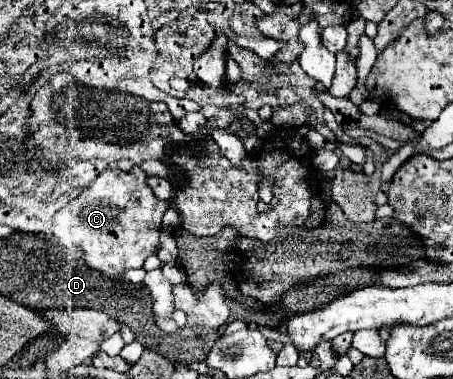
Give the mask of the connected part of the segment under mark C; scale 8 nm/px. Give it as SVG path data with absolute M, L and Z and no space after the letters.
M132 167L130 171L114 171L114 169L110 169L110 171L104 171L104 173L100 173L100 177L96 177L88 187L76 187L82 188L82 192L78 197L68 197L68 201L52 215L52 219L50 219L50 227L46 229L46 231L42 231L42 233L51 233L53 243L58 243L58 245L62 245L62 247L66 247L66 251L76 251L79 255L83 252L86 263L88 263L88 267L92 267L92 269L96 269L96 271L100 271L100 273L104 273L104 275L118 275L118 277L122 277L122 273L126 271L126 269L140 269L142 265L144 265L144 259L148 257L148 255L152 255L154 253L154 249L156 249L156 245L158 245L158 237L160 237L160 231L162 231L162 217L164 217L164 213L168 211L168 207L170 207L170 203L168 201L162 201L162 199L158 199L156 195L154 195L154 191L148 187L148 183L146 183L146 173L140 169L140 167Z

